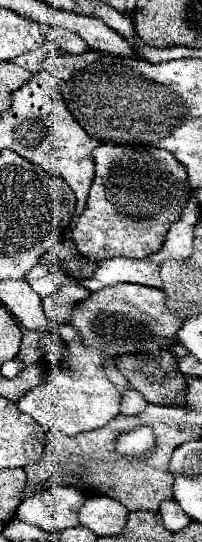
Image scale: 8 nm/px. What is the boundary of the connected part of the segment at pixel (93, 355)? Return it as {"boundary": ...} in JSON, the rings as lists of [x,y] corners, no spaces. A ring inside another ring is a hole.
{"boundary":[[[117,283],[113,287],[105,287],[97,293],[91,293],[83,303],[73,307],[69,325],[77,331],[79,339],[67,343],[67,355],[63,361],[59,361],[59,363],[45,363],[45,359],[41,361],[41,365],[45,367],[47,379],[45,379],[45,383],[27,391],[23,395],[23,399],[17,401],[17,409],[31,415],[45,431],[57,429],[57,431],[63,431],[65,435],[77,435],[83,431],[93,431],[93,429],[105,427],[119,413],[121,395],[115,389],[115,385],[107,379],[103,361],[107,357],[119,357],[119,355],[129,355],[129,353],[137,353],[137,351],[147,351],[153,355],[153,353],[161,353],[161,349],[173,347],[175,343],[179,343],[177,331],[183,327],[183,319],[177,319],[173,315],[173,311],[169,311],[165,307],[165,293],[161,289],[153,289],[153,287],[145,287],[145,285]]]}

